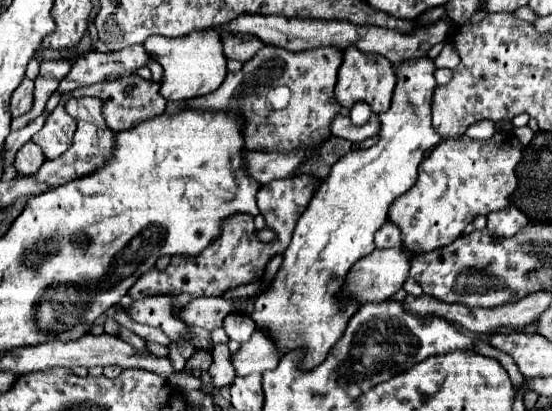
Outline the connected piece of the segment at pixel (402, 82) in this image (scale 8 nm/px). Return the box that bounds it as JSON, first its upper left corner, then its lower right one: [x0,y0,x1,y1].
[251,59,441,369]

